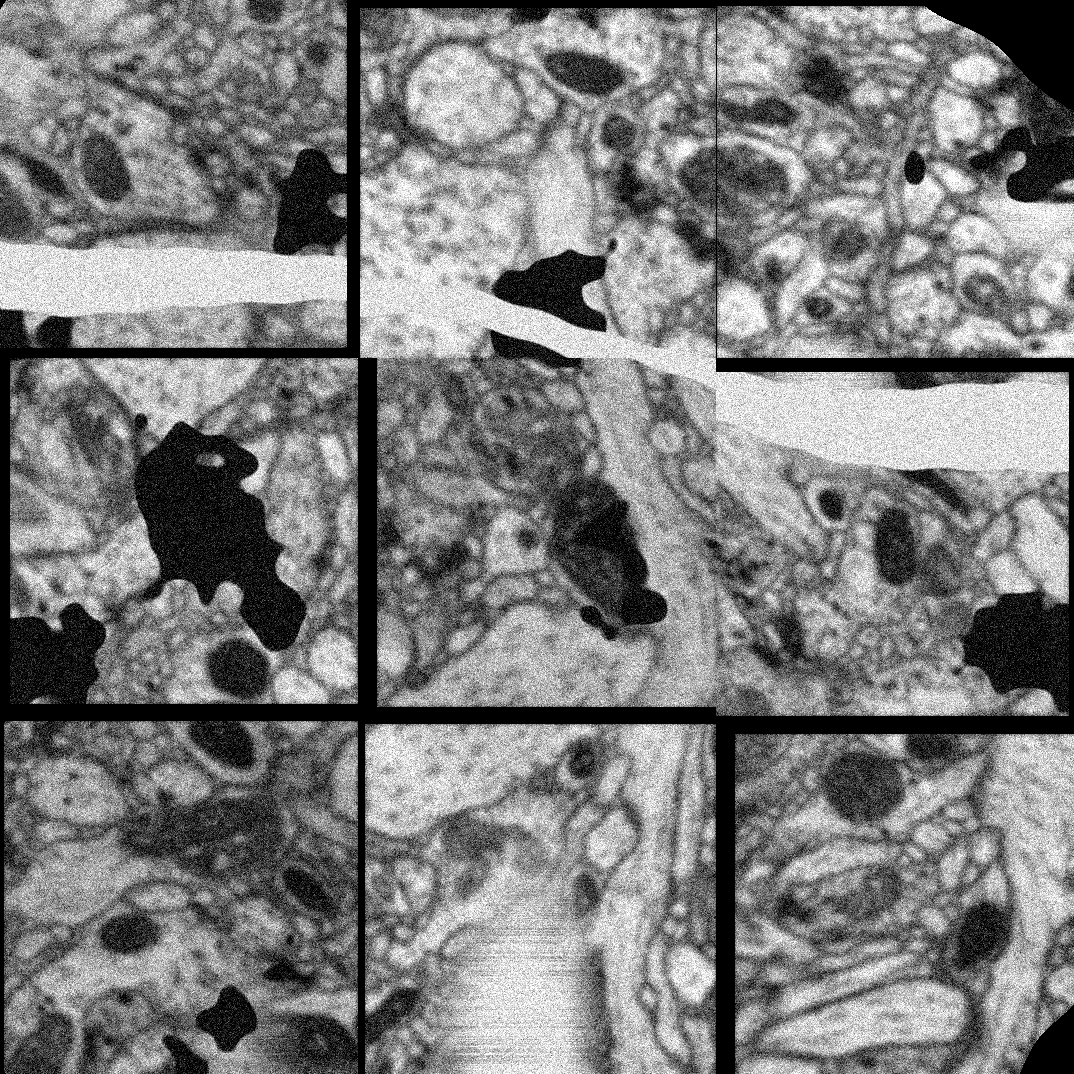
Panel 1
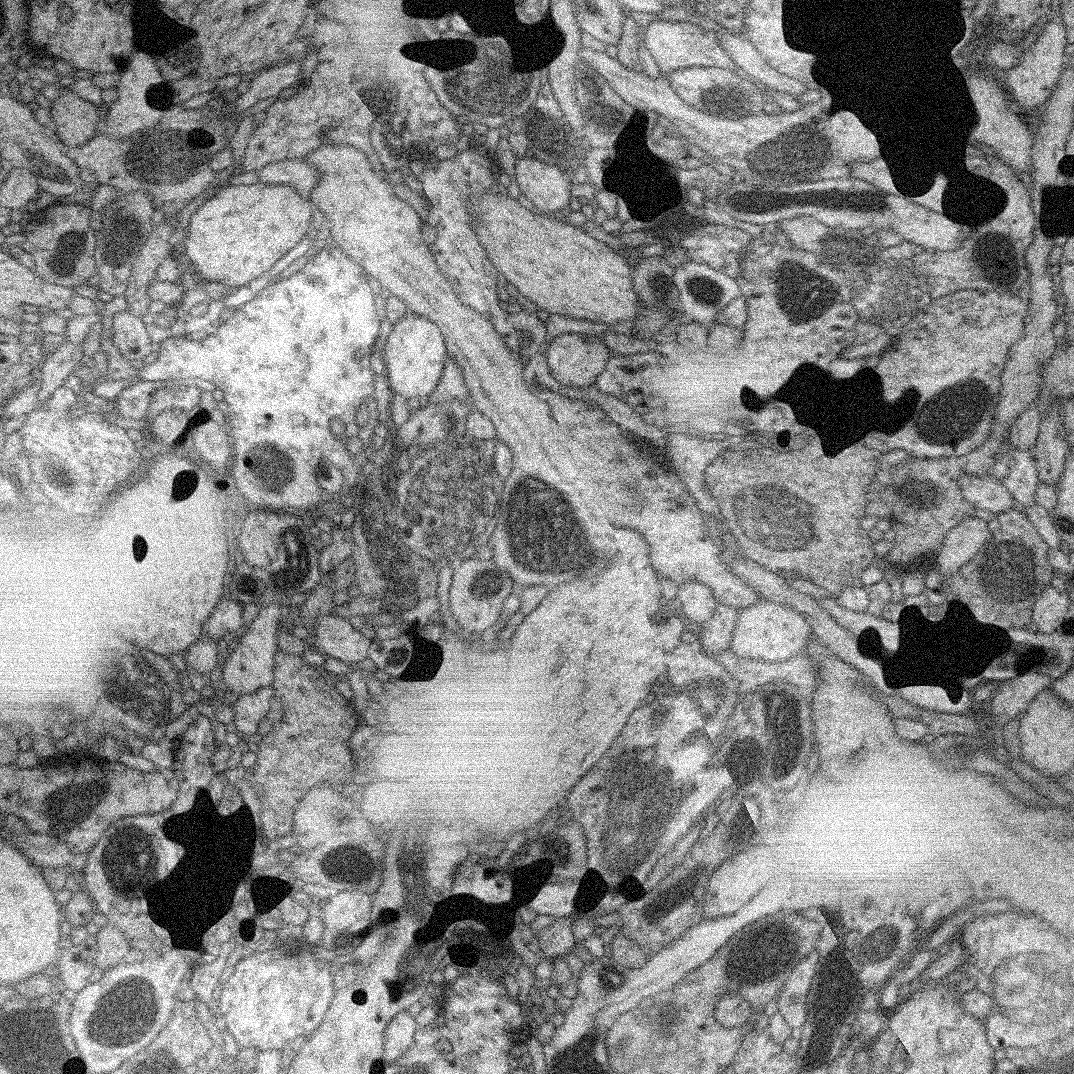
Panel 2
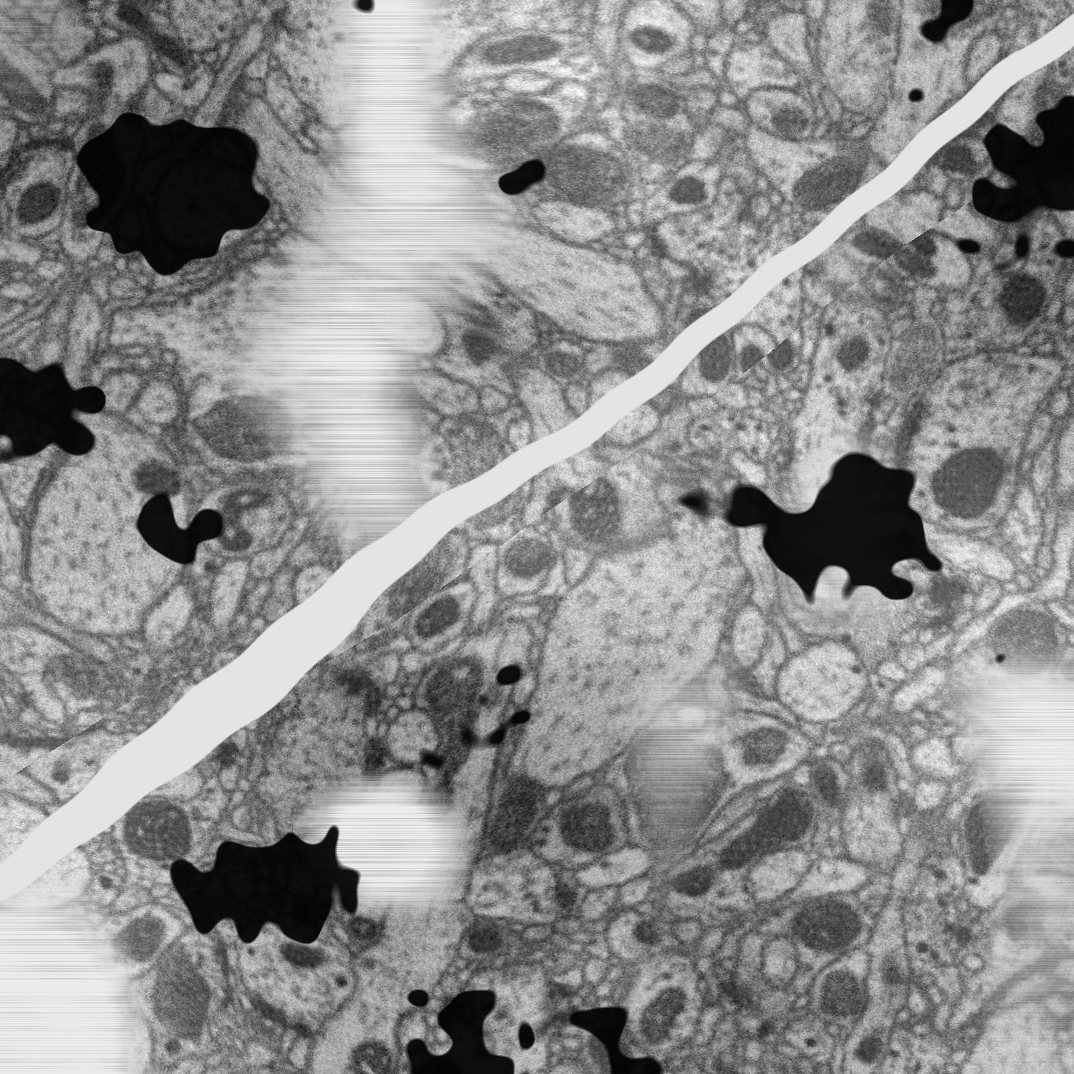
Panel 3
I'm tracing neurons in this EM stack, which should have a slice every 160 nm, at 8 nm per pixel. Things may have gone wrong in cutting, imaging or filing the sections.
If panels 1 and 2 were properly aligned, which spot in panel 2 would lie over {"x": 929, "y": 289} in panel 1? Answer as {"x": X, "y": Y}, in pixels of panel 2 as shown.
{"x": 678, "y": 118}

